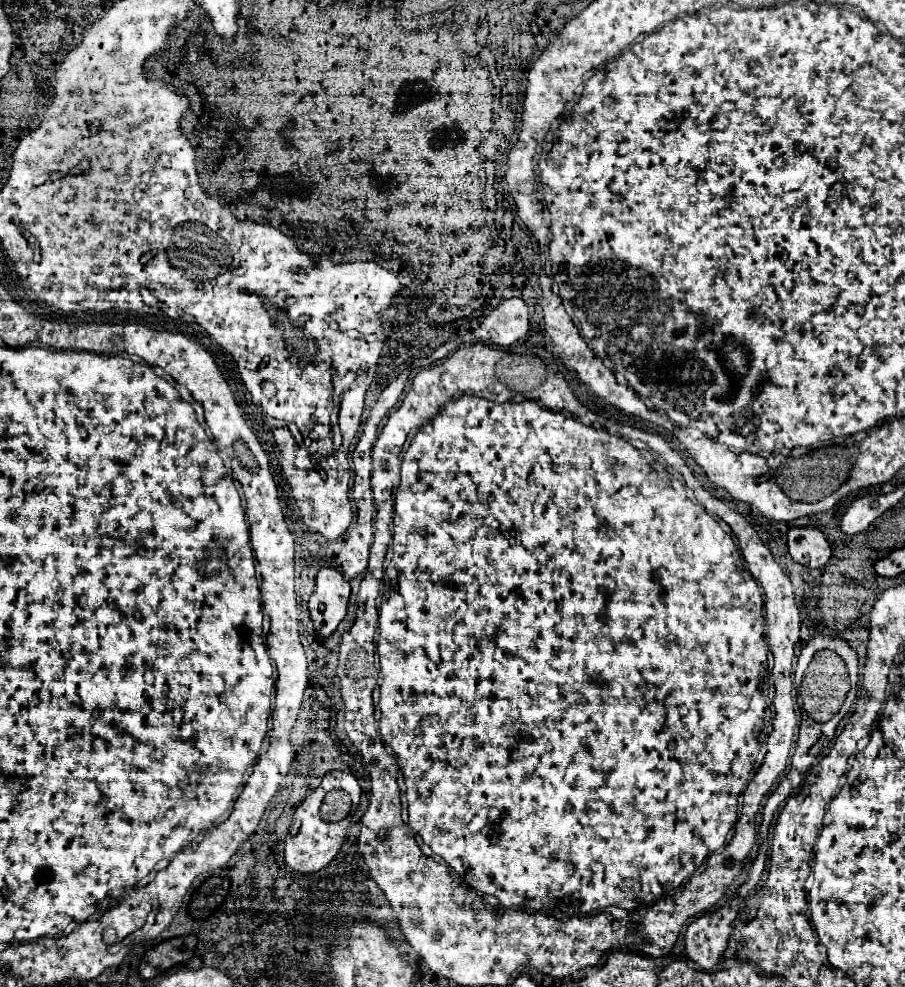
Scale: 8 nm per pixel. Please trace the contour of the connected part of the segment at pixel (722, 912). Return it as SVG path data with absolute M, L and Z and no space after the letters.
M720 906L714 912L698 916L686 930L686 954L704 970L712 970L720 961L732 932L736 912L728 906Z

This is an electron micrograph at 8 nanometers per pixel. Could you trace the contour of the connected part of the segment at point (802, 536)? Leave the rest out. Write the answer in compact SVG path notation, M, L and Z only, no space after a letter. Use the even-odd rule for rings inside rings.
M812 526L790 528L788 552L796 562L804 564L804 558L808 558L810 568L820 568L830 558L830 544L818 528L812 528Z

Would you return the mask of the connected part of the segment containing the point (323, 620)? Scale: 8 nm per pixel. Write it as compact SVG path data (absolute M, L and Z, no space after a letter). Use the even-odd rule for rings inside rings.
M322 568L316 576L316 590L310 596L310 618L320 636L330 636L336 630L336 626L344 620L348 598L350 598L350 588L344 574L336 568Z

